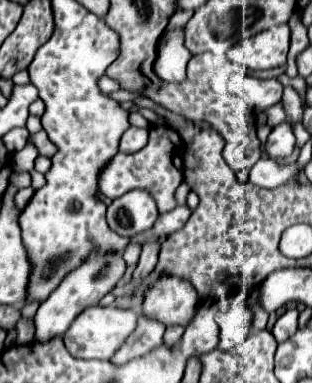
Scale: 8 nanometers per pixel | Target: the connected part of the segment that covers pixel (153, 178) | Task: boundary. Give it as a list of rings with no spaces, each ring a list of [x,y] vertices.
[[[153,126],[149,132],[149,142],[143,150],[135,154],[123,154],[119,152],[109,164],[107,170],[99,176],[99,188],[101,192],[115,200],[135,188],[145,190],[153,196],[159,212],[169,212],[175,208],[175,190],[183,182],[185,149],[182,149],[182,139],[175,128],[163,128],[163,126]]]

